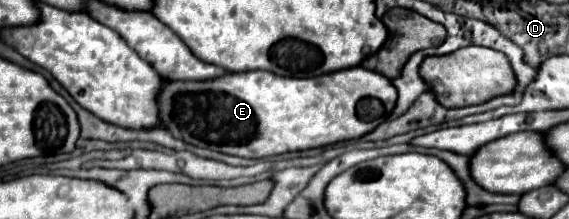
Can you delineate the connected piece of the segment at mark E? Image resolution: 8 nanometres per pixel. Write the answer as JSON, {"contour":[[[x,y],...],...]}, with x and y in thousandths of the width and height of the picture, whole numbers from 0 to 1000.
{"contour":[[[619,306],[541,361],[489,352],[471,324],[432,324],[404,333],[369,370],[288,370],[278,470],[288,589],[295,589],[309,635],[401,708],[464,726],[506,689],[555,680],[612,635],[629,635],[657,598],[685,534],[696,443],[699,425],[689,361],[640,306]]]}

